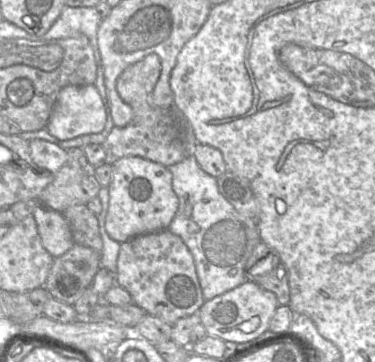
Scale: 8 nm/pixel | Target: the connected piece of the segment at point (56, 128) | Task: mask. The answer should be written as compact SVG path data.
M70 85L59 91L46 130L59 140L70 140L99 133L105 123L105 109L95 85Z

